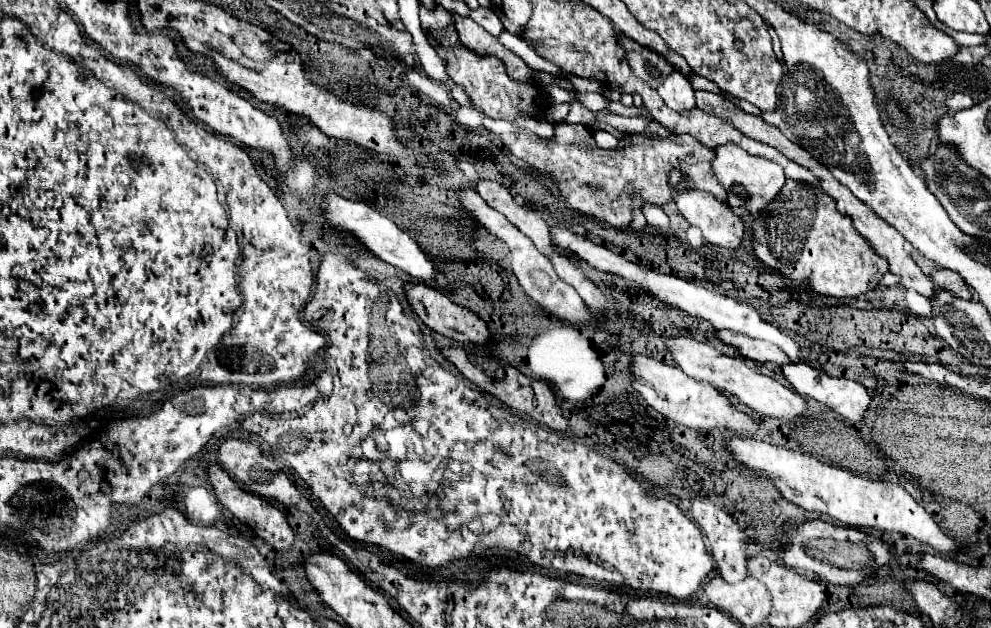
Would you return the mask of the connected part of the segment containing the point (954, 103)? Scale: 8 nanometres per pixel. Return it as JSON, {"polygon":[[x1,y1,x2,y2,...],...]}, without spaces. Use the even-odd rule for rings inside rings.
{"polygon":[[951,93,947,97,947,107,951,111,961,111,961,109,967,109,971,105,973,105,973,99,969,95,965,95,965,93]]}

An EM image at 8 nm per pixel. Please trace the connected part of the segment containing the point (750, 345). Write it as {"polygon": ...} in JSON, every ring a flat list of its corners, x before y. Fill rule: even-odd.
{"polygon":[[715,331,717,337,723,341,723,343,729,343,733,347,739,349,739,353,743,357,749,357,749,359,755,359,755,361,773,361,773,363,779,363,779,365,785,365,785,363,791,363,789,357,775,345,771,343,765,343,765,341,759,341,759,339,751,339,747,335,741,335,741,333,733,333,733,331]]}

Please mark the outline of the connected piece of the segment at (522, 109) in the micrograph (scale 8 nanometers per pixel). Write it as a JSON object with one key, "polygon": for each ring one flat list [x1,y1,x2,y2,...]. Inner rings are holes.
{"polygon":[[435,3,435,7,425,7,419,5,419,17,421,17,421,27,427,33,429,43,437,51,437,55,445,61,447,75,449,79,463,87,463,91,469,95,469,99,491,119,505,119,505,121,515,121,519,115,537,119,541,113,547,113,549,109,549,99,543,95,541,87,531,79,531,81,517,81,507,75,505,63,497,57,487,57,479,55,475,51,469,51,457,37,455,29,455,15,447,11,443,5]]}

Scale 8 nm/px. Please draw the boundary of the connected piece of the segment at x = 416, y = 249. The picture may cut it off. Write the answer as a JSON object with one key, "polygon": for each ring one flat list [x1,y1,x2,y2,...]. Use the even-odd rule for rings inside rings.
{"polygon":[[327,195,327,203,325,203,325,217,327,221,345,233,353,233,367,249,371,249,377,257,381,257,383,261,407,271,409,275,421,279,421,281,435,281,437,277,437,269,435,263,431,259,431,255,427,255,405,231,401,231,391,219,383,217,379,211,371,209,365,203,355,203,355,201,347,201,339,195]]}

